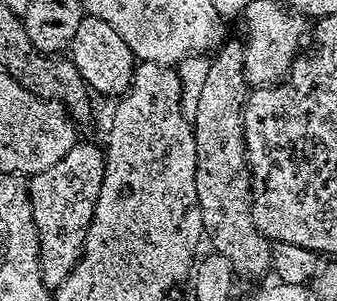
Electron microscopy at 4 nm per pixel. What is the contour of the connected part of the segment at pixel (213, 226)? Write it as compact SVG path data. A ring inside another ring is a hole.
M227 40L213 56L214 62L206 69L206 78L197 86L199 102L192 116L192 128L196 139L196 195L202 208L202 228L205 236L210 237L213 252L224 255L232 263L235 274L242 277L262 277L270 269L271 242L258 232L256 223L250 214L251 198L234 197L234 181L247 180L248 154L246 140L239 139L238 129L242 126L242 107L246 104L246 73L242 70L242 45L238 41Z

